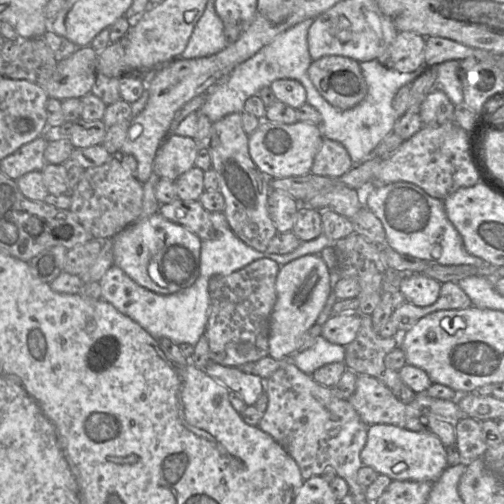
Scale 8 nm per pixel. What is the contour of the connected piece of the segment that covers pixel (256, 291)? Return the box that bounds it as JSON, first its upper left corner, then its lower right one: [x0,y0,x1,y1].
[205,258,281,366]

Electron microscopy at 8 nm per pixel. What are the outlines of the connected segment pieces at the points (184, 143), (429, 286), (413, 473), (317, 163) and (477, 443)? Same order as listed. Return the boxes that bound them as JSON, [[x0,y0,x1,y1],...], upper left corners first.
[[153,135,198,181],[399,274,441,307],[360,424,448,482],[311,138,354,177],[454,417,488,462]]

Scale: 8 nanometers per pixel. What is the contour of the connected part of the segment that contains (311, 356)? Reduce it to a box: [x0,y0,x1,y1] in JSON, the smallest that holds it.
[291,335,345,375]

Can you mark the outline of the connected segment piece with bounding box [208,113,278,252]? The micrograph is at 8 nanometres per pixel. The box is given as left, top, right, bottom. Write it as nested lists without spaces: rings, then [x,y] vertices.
[[[240,113],[228,114],[212,123],[208,150],[212,168],[219,178],[219,191],[225,200],[224,215],[233,233],[246,245],[259,252],[266,252],[270,241],[277,235],[267,208],[270,179],[255,165],[248,149],[249,135],[242,127]]]

